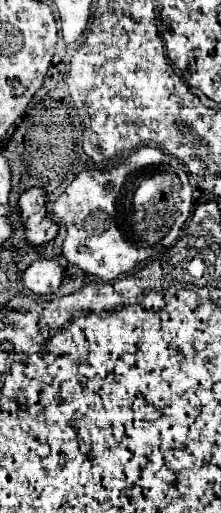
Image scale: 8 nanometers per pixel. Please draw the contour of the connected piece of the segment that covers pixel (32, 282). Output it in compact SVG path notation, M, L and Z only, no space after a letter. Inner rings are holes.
M53 260L33 262L23 272L23 284L37 296L51 296L61 284L61 266Z

